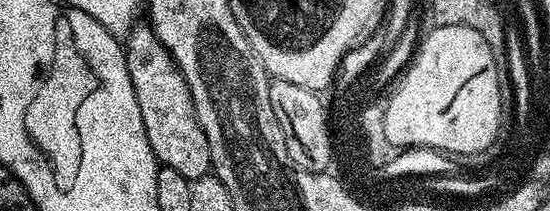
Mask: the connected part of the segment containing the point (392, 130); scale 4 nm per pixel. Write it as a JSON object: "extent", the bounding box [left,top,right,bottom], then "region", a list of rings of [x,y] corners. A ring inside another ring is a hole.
{"extent":[385,25,501,156],"region":[[[447,25],[446,27],[434,26],[433,32],[420,40],[419,46],[416,48],[415,54],[407,70],[400,76],[401,84],[392,88],[393,96],[388,96],[385,104],[385,127],[386,135],[389,142],[397,148],[406,149],[413,147],[431,147],[436,151],[448,153],[450,156],[457,155],[477,155],[488,152],[492,143],[498,142],[501,131],[501,83],[497,80],[497,67],[499,60],[491,53],[491,49],[487,49],[487,41],[483,41],[483,37],[479,37],[479,33],[475,33],[475,29],[467,29],[463,25]]]}

